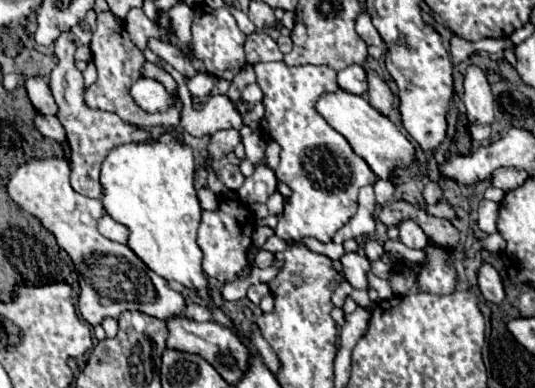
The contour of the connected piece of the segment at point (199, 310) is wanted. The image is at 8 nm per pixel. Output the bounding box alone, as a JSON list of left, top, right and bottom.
[184,303,212,321]

